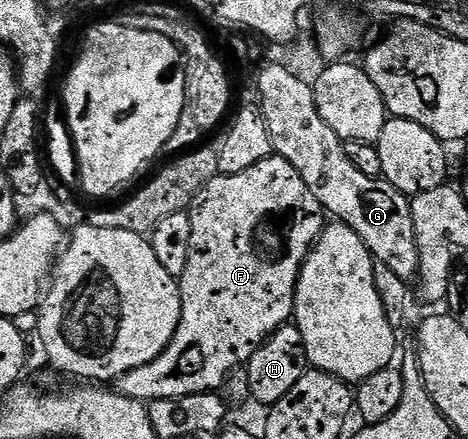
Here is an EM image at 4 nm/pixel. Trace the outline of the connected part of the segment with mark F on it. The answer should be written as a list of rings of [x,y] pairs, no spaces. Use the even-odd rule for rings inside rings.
[[[273,156],[254,164],[246,172],[237,174],[220,174],[210,180],[193,200],[190,207],[192,215],[192,231],[190,232],[190,260],[186,260],[186,272],[182,272],[180,277],[180,299],[182,300],[182,312],[180,313],[180,323],[176,329],[175,336],[170,340],[170,344],[150,364],[142,364],[142,368],[134,368],[126,372],[121,378],[115,379],[114,386],[119,393],[125,394],[127,398],[135,398],[137,402],[145,404],[163,398],[177,398],[178,396],[190,396],[191,394],[206,394],[216,392],[223,387],[225,380],[233,370],[241,364],[247,364],[250,356],[264,343],[265,340],[278,328],[289,325],[296,309],[296,285],[300,279],[300,270],[304,262],[308,259],[308,253],[320,239],[320,233],[326,225],[326,211],[318,204],[314,192],[306,188],[306,180],[294,172],[292,165],[279,156]]]

